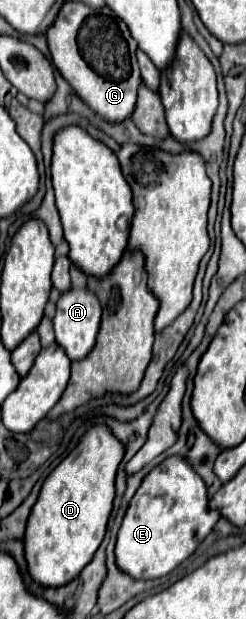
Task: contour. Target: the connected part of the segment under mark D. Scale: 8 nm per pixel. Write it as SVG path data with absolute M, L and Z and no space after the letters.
M93 425L87 433L79 439L77 447L49 473L45 479L39 499L31 509L27 531L25 531L25 559L29 565L29 573L35 581L47 587L61 587L75 579L81 569L93 559L97 547L103 541L107 521L113 509L115 499L115 475L117 467L125 455L125 447L117 441L107 425Z

